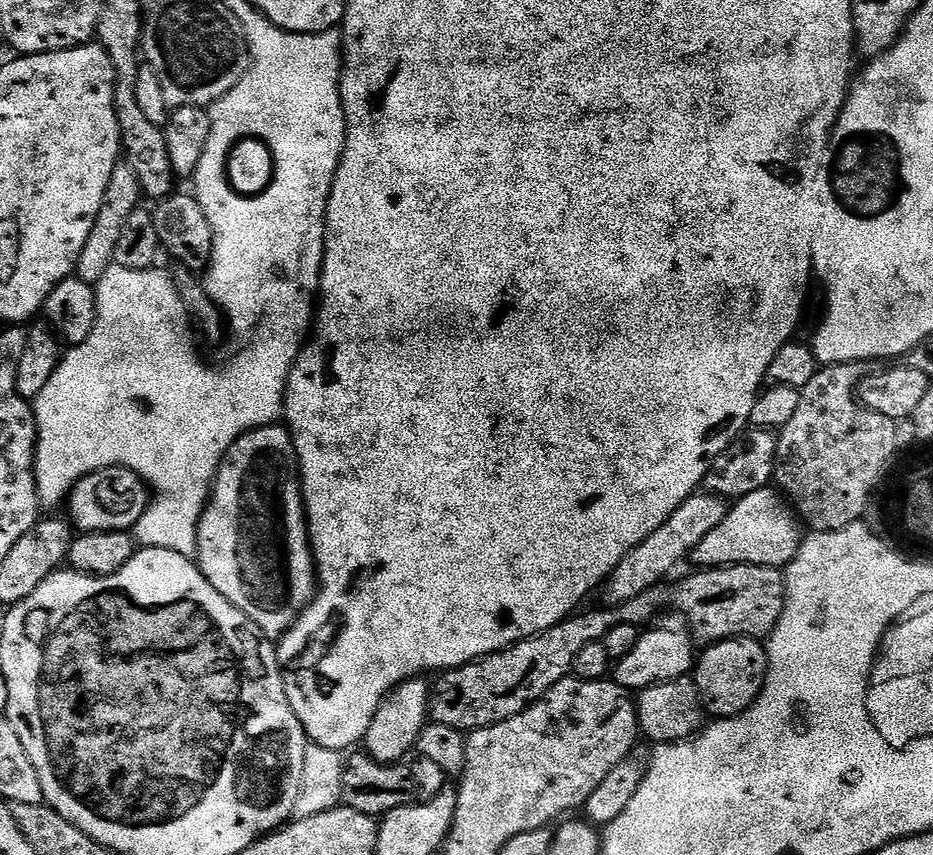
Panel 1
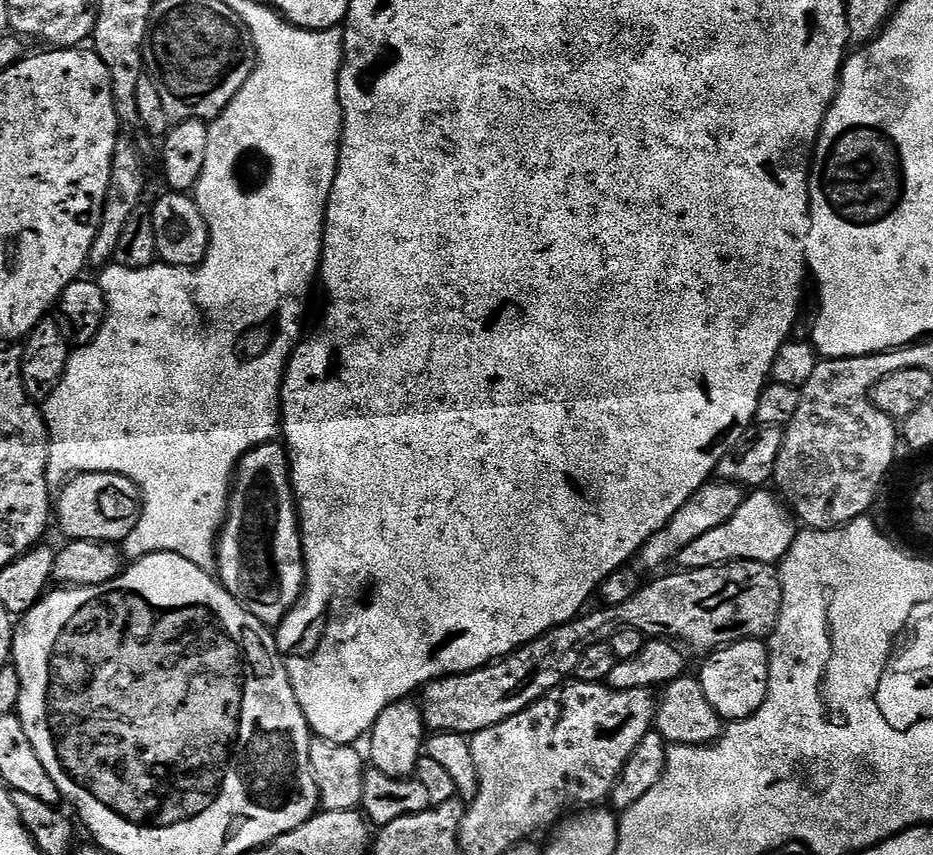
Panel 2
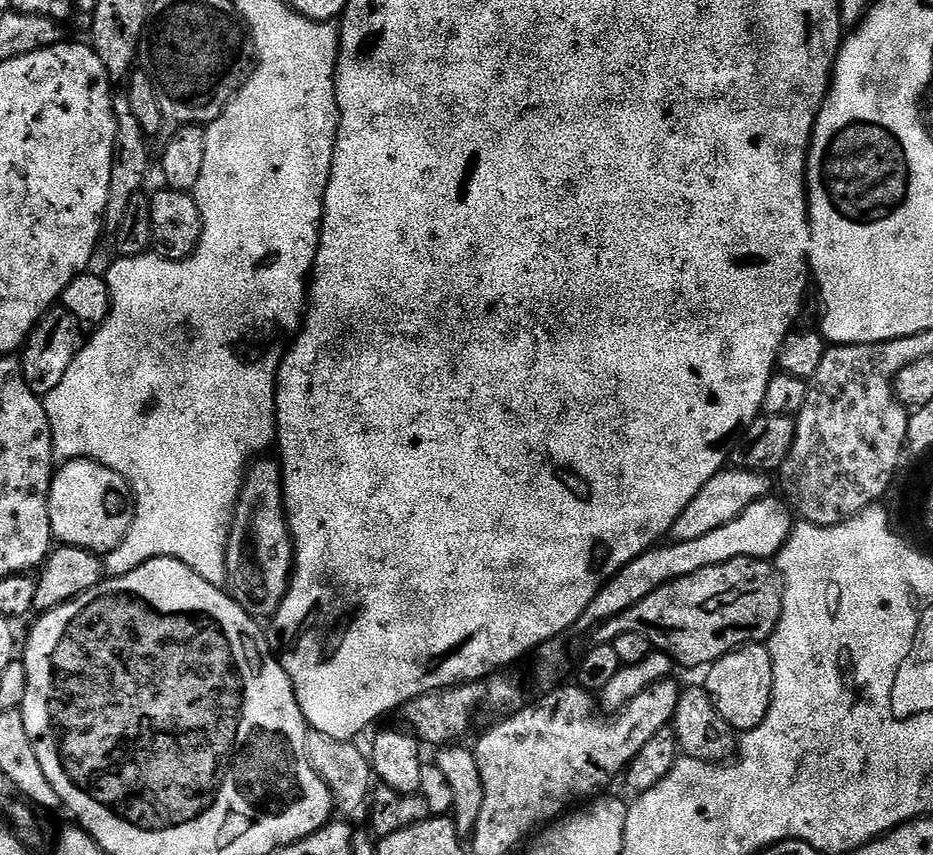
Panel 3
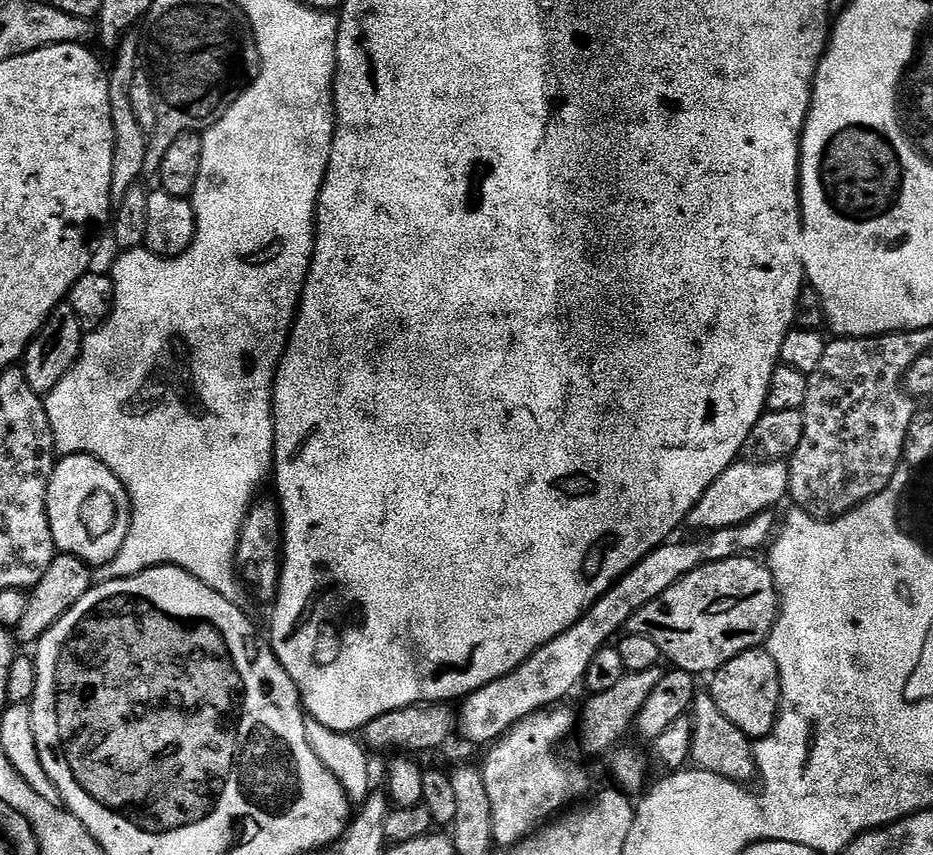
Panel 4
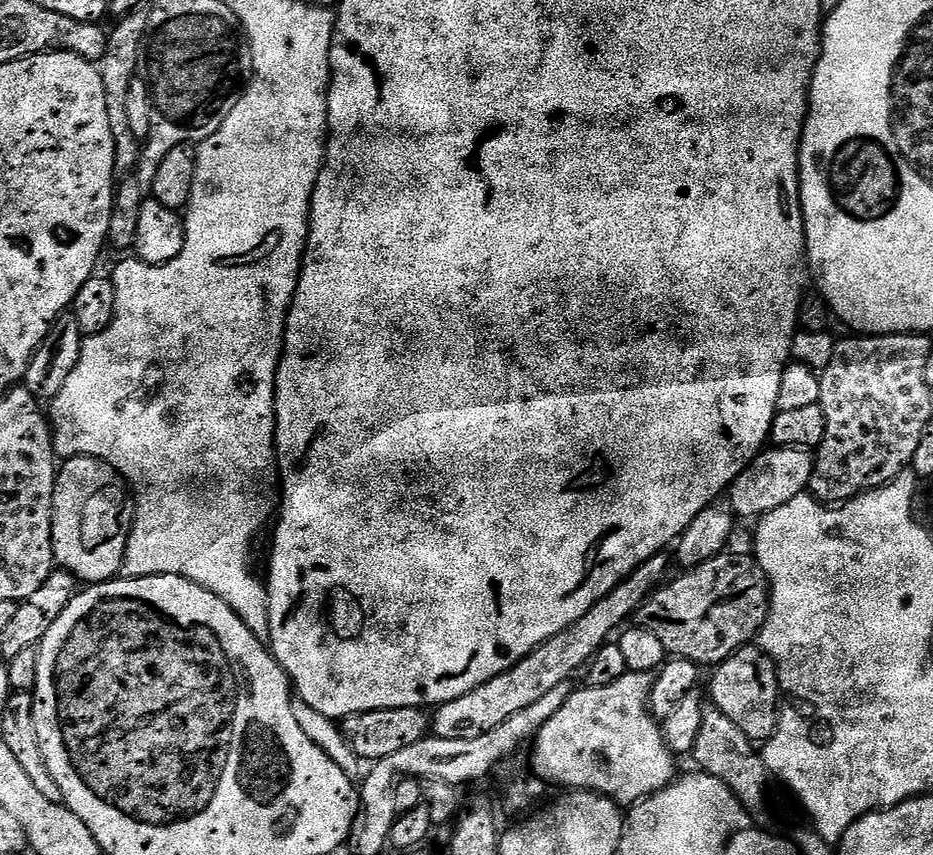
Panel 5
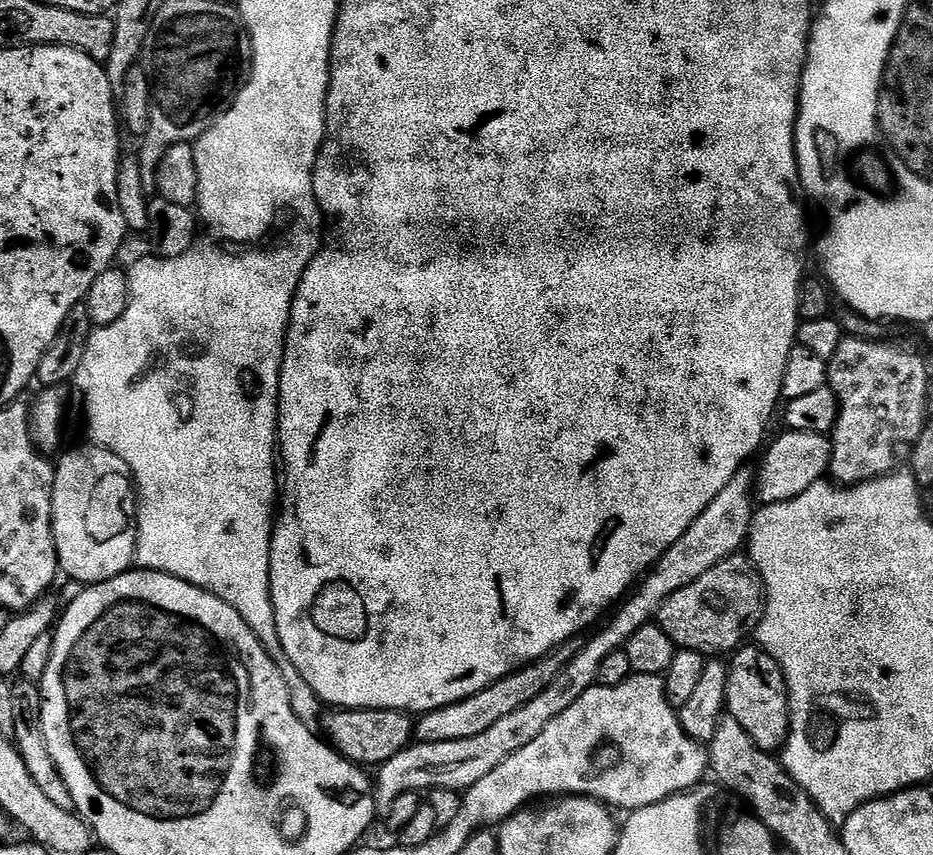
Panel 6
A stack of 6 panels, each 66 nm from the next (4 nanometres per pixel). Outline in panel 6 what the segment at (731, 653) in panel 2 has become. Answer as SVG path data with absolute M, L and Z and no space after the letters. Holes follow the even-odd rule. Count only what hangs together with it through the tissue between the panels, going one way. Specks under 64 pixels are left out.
M759 646L743 648L731 657L733 660L728 664L726 712L734 717L742 730L746 730L746 734L750 734L750 738L754 738L762 751L775 753L783 749L788 740L788 684L784 680L784 671L773 656Z

